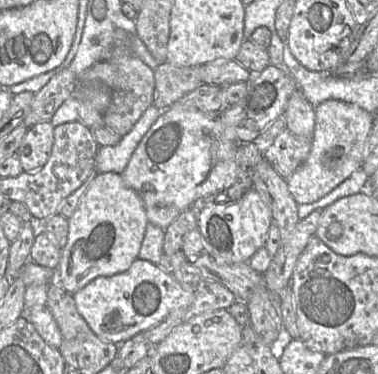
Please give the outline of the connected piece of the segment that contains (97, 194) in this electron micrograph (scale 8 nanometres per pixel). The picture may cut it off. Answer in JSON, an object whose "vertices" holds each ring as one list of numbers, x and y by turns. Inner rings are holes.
{"vertices":[[113,172,96,174,68,222,67,243,50,284,59,284,72,295,97,277,127,271,138,259,149,224,140,196,124,183,121,174]]}

